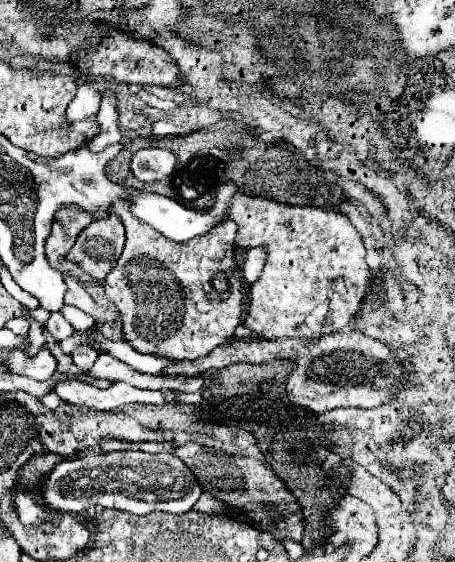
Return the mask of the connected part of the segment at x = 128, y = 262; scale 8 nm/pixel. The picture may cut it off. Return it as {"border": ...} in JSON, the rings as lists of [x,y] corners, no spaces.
{"border":[[[117,200],[113,212],[127,230],[127,242],[103,286],[107,298],[121,310],[123,338],[129,346],[155,356],[205,356],[229,340],[241,322],[241,300],[245,294],[241,272],[233,258],[235,222],[227,220],[209,234],[179,244],[169,242],[131,216],[125,200]]]}

